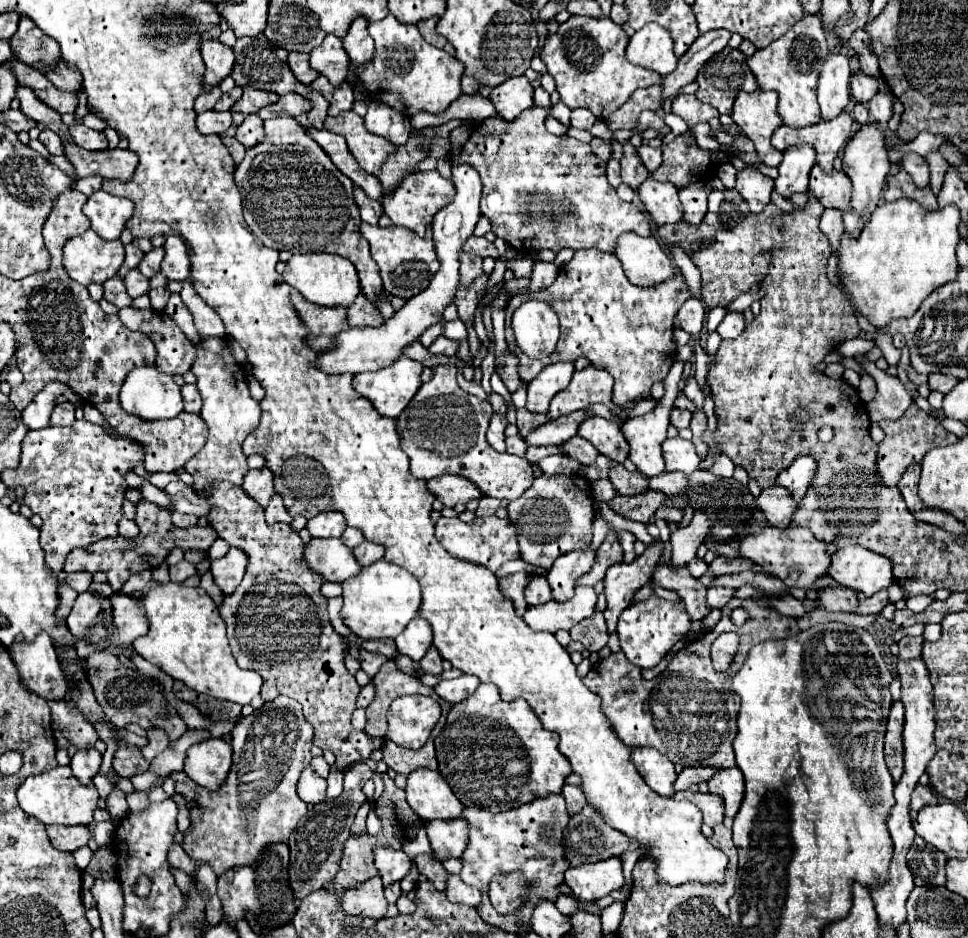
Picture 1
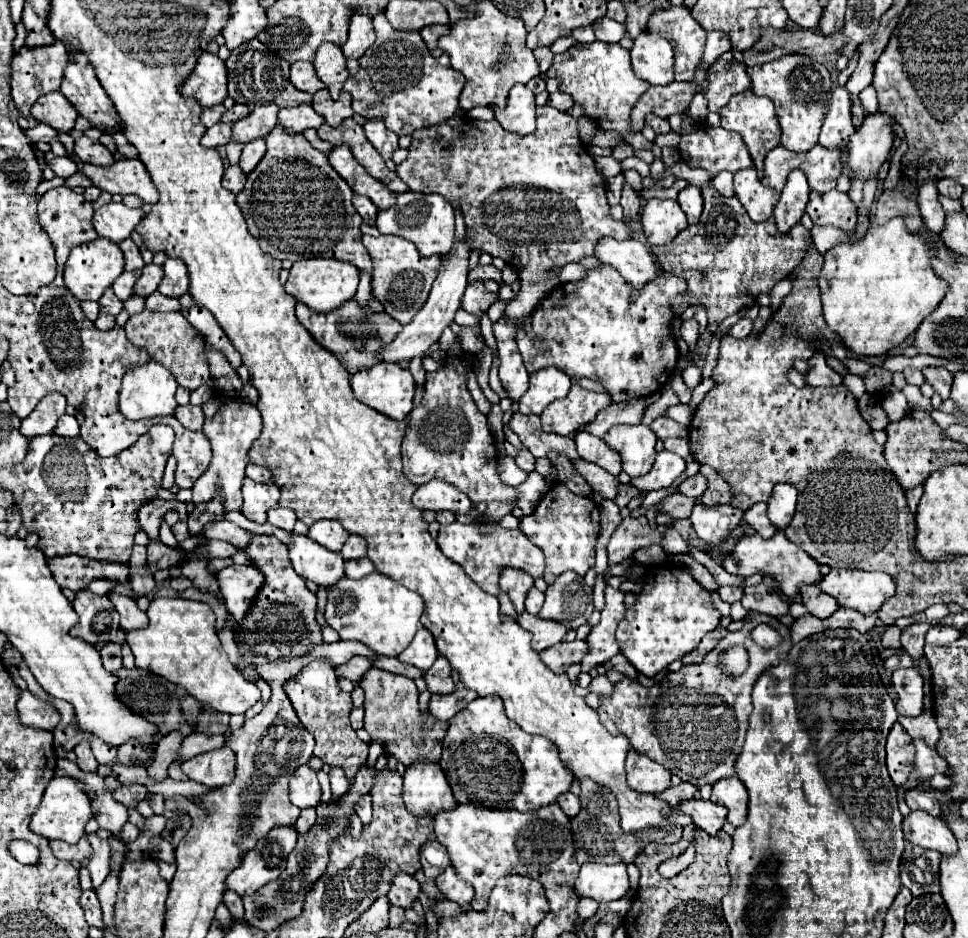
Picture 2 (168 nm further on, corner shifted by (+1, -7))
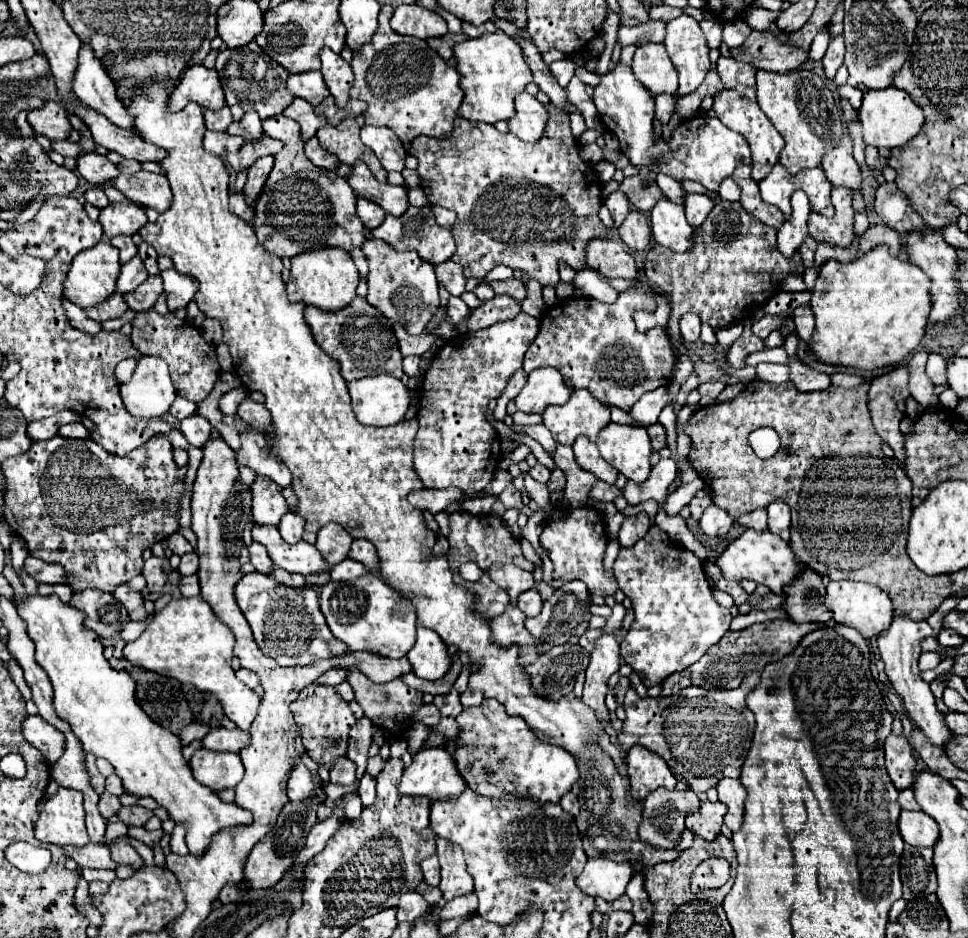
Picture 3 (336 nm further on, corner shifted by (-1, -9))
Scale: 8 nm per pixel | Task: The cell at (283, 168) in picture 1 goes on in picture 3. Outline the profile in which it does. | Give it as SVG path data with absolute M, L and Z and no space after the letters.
M284 114L264 122L268 136L284 142L284 148L274 156L274 168L254 206L254 232L264 250L278 258L294 258L302 252L320 248L342 248L346 252L362 248L364 224L356 214L356 194L334 170L316 168L304 154L300 126Z

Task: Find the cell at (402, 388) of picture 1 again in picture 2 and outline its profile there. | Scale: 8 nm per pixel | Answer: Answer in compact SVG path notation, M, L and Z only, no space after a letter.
M380 362L368 370L362 370L358 374L354 374L350 378L352 382L352 390L356 394L356 398L374 408L376 412L388 416L388 418L394 418L394 420L404 420L410 410L412 410L412 398L414 398L414 390L416 390L416 384L414 384L414 378L408 370L402 370L394 364L388 364L388 362Z

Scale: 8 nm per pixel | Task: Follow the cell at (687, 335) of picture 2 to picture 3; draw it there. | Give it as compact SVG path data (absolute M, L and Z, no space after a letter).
M686 314L680 320L680 332L686 344L694 344L700 338L700 318L696 314Z

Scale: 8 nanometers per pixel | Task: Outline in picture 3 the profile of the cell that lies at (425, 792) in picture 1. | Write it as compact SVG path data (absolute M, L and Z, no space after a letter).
M428 748L414 754L412 764L404 770L398 790L412 798L424 796L430 802L436 802L460 796L466 790L466 784L458 776L456 764L446 748Z

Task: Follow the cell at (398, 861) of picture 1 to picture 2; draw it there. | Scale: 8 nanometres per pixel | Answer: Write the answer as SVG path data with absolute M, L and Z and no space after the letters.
M398 874L388 892L388 900L400 908L412 908L418 894L420 894L420 884L414 880L414 876Z

